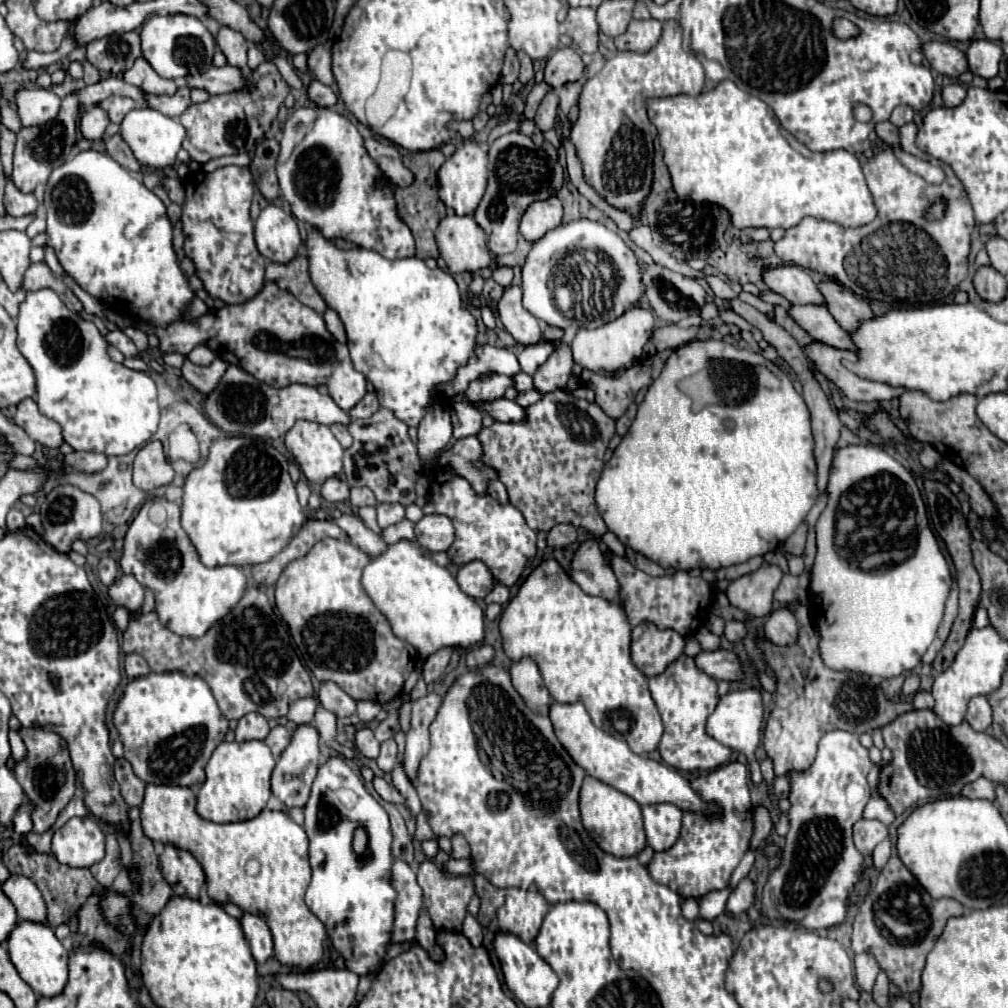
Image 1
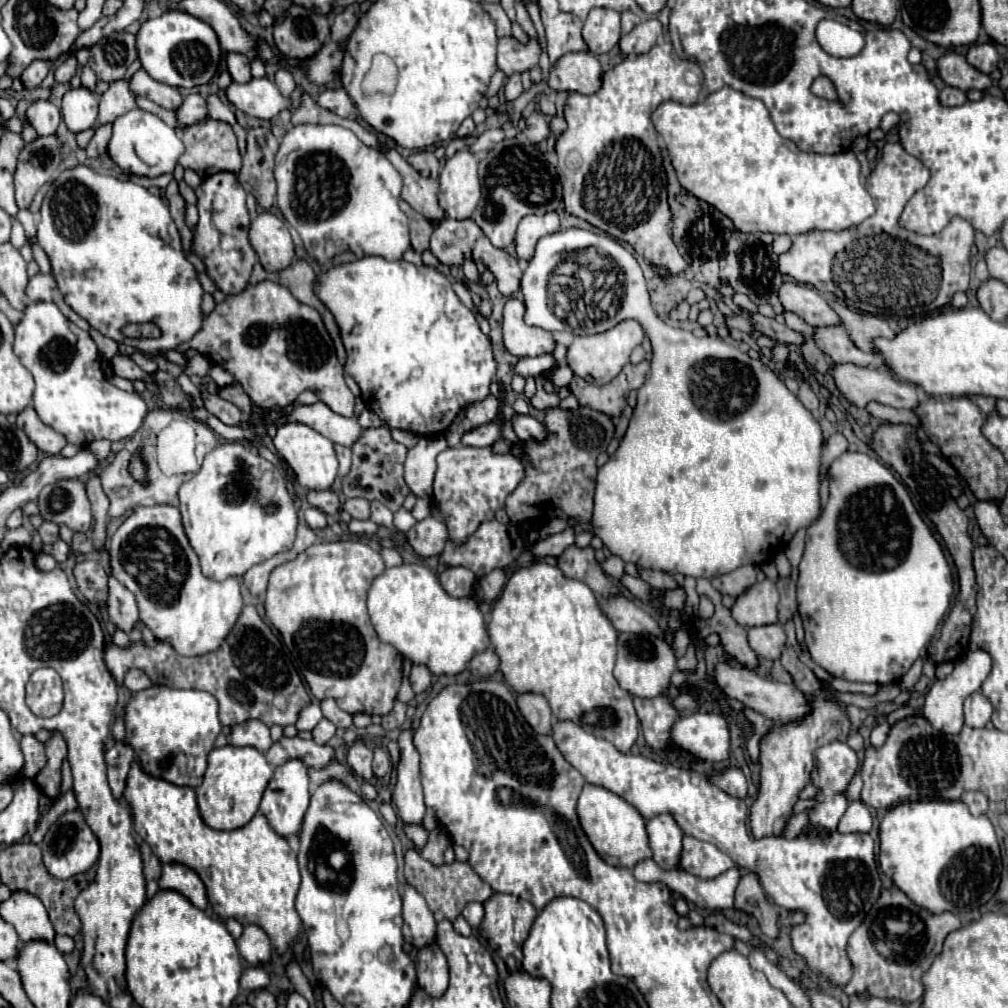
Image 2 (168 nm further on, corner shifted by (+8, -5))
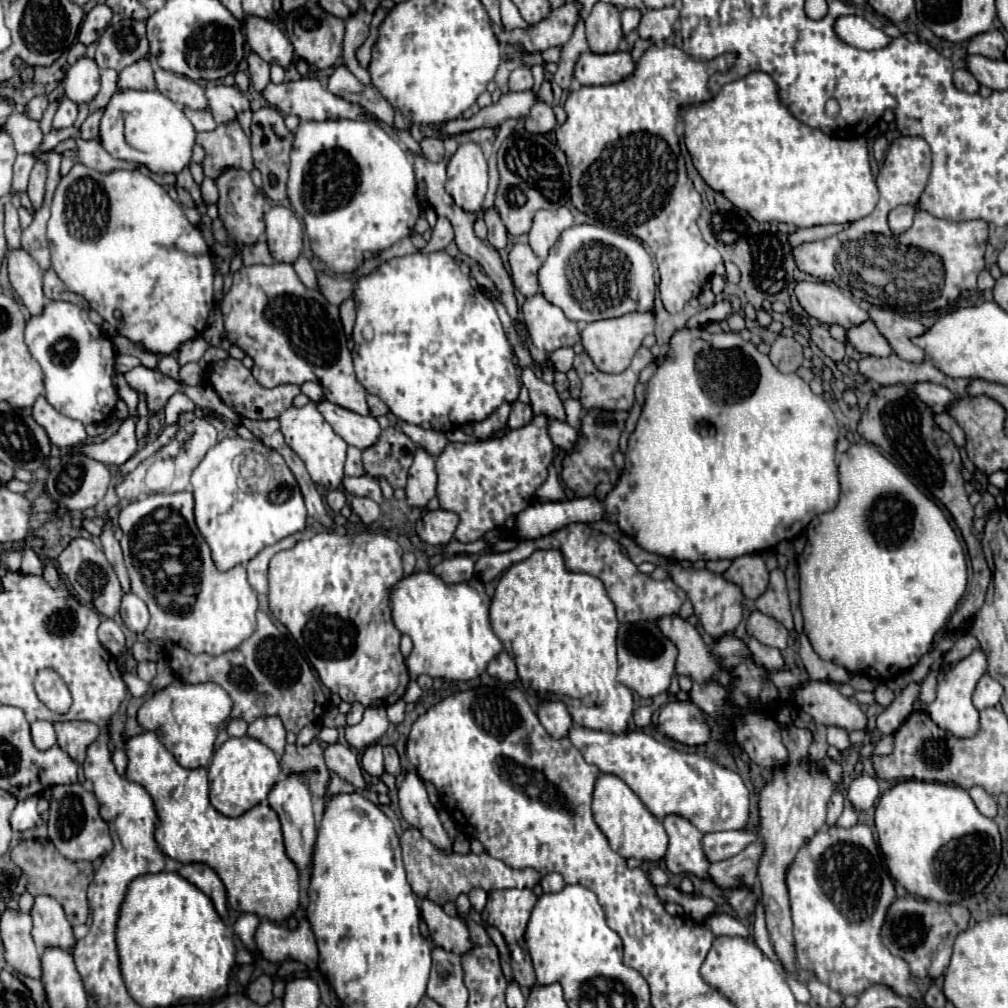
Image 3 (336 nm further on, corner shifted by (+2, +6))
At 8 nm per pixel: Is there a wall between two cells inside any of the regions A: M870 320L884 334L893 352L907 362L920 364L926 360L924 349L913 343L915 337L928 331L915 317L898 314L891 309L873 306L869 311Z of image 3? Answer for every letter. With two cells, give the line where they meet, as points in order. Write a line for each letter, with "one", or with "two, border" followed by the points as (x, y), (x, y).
A: one

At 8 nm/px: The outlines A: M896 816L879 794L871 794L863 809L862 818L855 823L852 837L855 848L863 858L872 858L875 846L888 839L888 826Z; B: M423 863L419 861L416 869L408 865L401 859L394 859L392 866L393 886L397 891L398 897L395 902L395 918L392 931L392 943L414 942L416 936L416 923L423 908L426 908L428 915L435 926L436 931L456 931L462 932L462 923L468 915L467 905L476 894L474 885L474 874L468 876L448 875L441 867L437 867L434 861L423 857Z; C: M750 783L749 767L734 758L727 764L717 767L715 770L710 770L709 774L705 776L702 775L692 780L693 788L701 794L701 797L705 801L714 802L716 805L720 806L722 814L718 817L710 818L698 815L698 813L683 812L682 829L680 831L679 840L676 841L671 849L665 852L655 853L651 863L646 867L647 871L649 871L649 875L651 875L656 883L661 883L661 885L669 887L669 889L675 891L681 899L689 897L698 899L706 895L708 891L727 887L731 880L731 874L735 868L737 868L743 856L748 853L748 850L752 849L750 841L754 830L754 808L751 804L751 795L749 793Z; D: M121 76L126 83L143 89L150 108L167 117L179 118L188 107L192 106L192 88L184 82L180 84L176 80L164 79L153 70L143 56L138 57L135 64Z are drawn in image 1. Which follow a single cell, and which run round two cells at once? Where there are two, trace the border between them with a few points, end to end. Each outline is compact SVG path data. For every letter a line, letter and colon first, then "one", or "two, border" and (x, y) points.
A: two, border (861, 818), (878, 819), (887, 826)
B: two, border (415, 869), (415, 879), (422, 891), (424, 907)
C: one
D: two, border (180, 84), (173, 94), (146, 94)

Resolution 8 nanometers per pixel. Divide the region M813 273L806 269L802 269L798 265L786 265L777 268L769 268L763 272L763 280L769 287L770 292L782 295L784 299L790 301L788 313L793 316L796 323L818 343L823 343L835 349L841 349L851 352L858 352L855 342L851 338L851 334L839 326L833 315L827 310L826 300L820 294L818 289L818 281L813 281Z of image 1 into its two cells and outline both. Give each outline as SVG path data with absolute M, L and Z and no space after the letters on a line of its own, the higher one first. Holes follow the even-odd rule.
M798 265L769 268L763 272L763 280L770 292L782 295L791 305L826 304L818 289L818 281L813 281L813 273Z
M824 304L790 305L788 313L816 342L835 349L858 352L851 334L839 326Z

